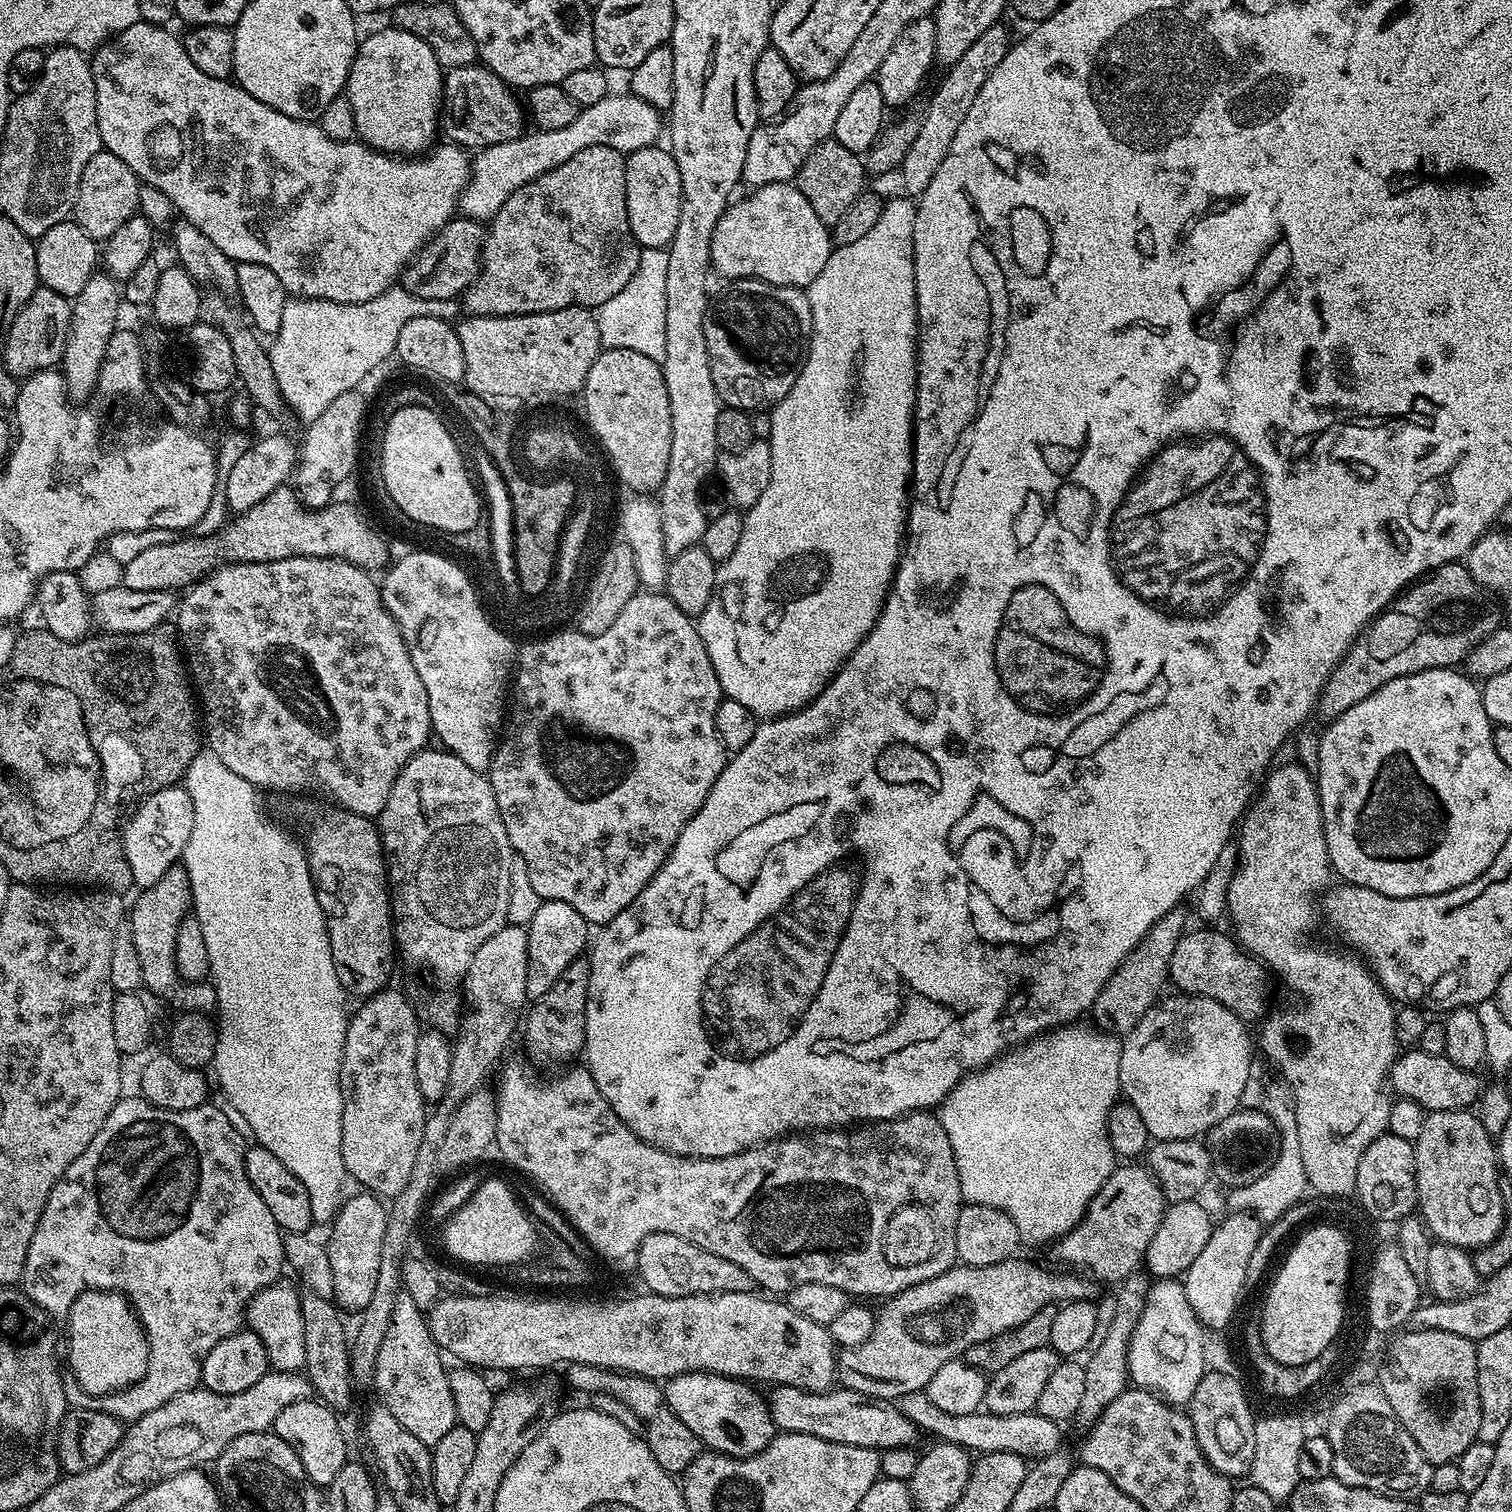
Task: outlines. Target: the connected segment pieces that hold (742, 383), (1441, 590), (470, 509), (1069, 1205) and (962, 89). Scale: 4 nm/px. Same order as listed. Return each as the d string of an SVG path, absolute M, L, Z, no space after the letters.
M738 280L708 305L704 319L710 374L721 405L754 413L776 407L798 378L812 338L812 311L803 288Z
M1463 563L1444 564L1435 572L1427 573L1415 581L1396 597L1394 603L1385 608L1352 643L1344 660L1330 674L1326 686L1320 695L1318 716L1324 722L1338 719L1350 706L1358 706L1362 698L1370 698L1378 686L1386 686L1386 682L1394 682L1394 678L1402 678L1406 674L1414 674L1431 668L1451 668L1467 661L1470 650L1478 646L1494 630L1502 627L1502 608L1489 593L1480 587Z
M408 405L408 412L388 418L381 446L381 472L390 498L405 516L425 529L455 533L470 530L482 520L482 508L472 496L477 485L468 488L456 447L444 436L436 416L420 412L420 408Z
M1073 1022L1054 1028L1035 1036L1026 1044L1004 1053L985 1068L968 1073L956 1088L950 1092L944 1103L939 1105L938 1115L942 1122L942 1130L946 1130L946 1138L950 1138L950 1146L954 1150L954 1162L958 1166L958 1178L962 1186L962 1194L969 1204L994 1206L994 1210L1002 1210L1018 1226L1021 1241L1027 1244L1051 1245L1070 1231L1086 1214L1088 1203L1102 1190L1106 1178L1118 1166L1116 1151L1108 1141L1108 1115L1118 1103L1120 1090L1120 1067L1122 1066L1122 1044L1111 1032L1102 1032L1091 1023Z
M997 23L992 26L968 50L958 61L954 62L947 69L948 77L936 88L936 93L928 100L928 109L924 116L919 117L917 138L911 143L906 156L899 164L898 175L904 183L904 188L909 197L919 198L930 186L930 181L934 179L934 174L938 174L938 166L942 166L942 158L950 150L950 142L954 142L954 134L958 134L958 126L966 118L966 113L970 111L970 106L974 106L974 98L978 98L978 90L994 74L994 66L1006 58L1010 47L1008 32L1003 28L1003 23Z

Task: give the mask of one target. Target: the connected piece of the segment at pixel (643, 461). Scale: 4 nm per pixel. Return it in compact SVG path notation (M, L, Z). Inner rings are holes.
M604 348L596 357L594 366L590 366L590 374L586 374L582 391L588 395L588 409L592 424L595 424L601 440L604 440L608 450L612 452L612 458L616 461L620 475L624 476L629 484L655 493L666 478L666 470L670 466L670 438L672 437L670 398L666 394L661 361L646 358L646 354L638 354L638 350Z

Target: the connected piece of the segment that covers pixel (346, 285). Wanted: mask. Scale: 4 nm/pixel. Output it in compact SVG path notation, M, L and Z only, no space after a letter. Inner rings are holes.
M138 22L91 53L100 143L107 151L122 158L122 162L134 170L140 181L154 186L154 190L162 190L162 194L174 202L177 213L198 226L198 230L202 230L202 234L206 234L206 238L210 238L210 242L214 242L214 246L218 246L218 250L222 250L222 254L226 254L233 262L258 262L258 266L266 266L278 274L286 292L296 298L329 300L339 304L370 302L370 298L378 298L378 294L393 287L403 277L405 268L425 242L443 230L449 220L457 215L460 195L472 172L469 153L459 144L444 142L441 148L433 147L423 158L401 158L396 154L379 152L377 148L370 148L356 138L346 142L326 138L319 123L290 118L258 102L258 98L246 94L246 90L231 79L208 77L191 62L190 55L184 49L183 39L168 31L172 30L159 24Z

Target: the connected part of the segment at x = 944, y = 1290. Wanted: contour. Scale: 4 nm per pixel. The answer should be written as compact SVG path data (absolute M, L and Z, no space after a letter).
M1020 1259L994 1262L994 1266L953 1266L926 1282L910 1286L898 1295L885 1299L884 1309L876 1312L874 1334L870 1334L870 1338L862 1346L845 1348L839 1353L839 1383L874 1400L896 1402L902 1394L927 1389L930 1378L938 1374L940 1367L946 1366L946 1362L963 1357L970 1346L978 1346L978 1342L986 1342L1006 1330L1022 1326L1022 1322L1026 1322L1026 1318L1034 1318L1038 1310L1079 1300L1097 1299L1101 1285L1091 1276L1075 1270L1051 1272L1040 1264Z

